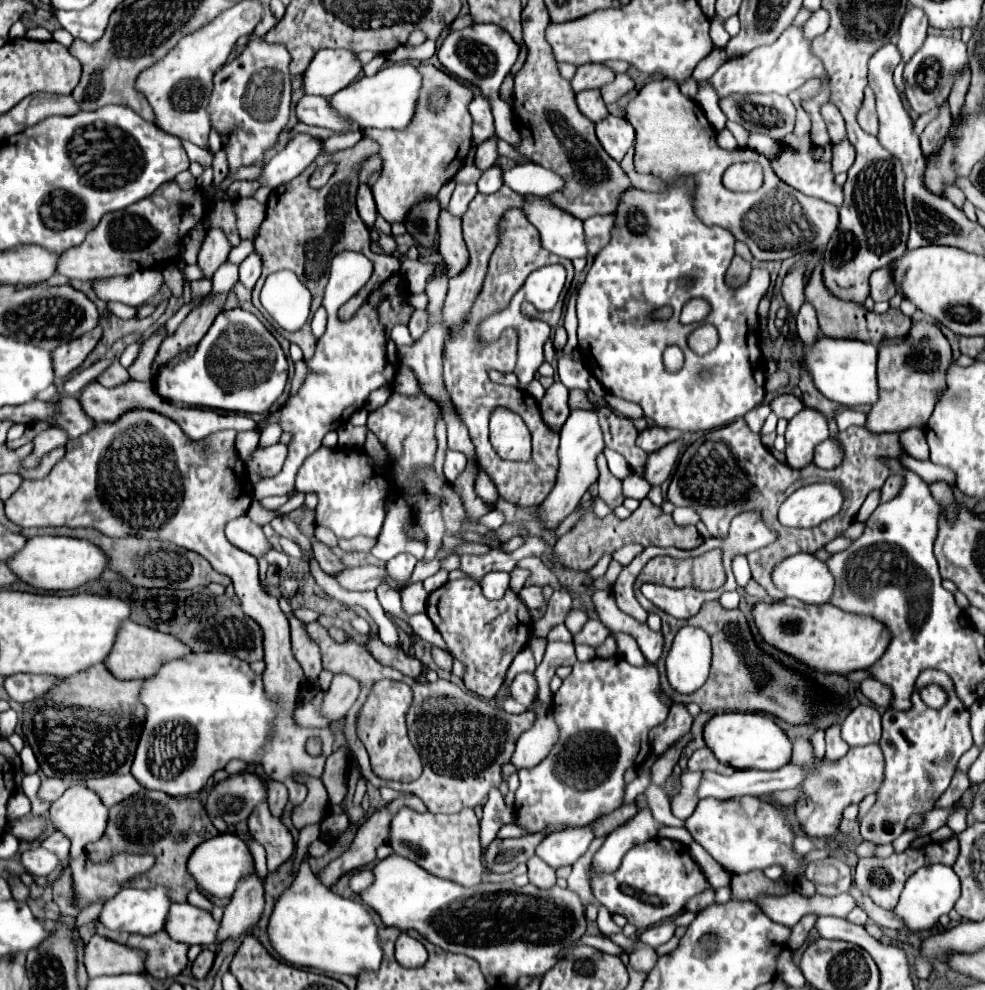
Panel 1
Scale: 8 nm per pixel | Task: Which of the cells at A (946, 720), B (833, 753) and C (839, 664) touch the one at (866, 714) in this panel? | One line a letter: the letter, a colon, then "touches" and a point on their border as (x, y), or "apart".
A: touches (881, 727)
B: touches (842, 737)
C: apart

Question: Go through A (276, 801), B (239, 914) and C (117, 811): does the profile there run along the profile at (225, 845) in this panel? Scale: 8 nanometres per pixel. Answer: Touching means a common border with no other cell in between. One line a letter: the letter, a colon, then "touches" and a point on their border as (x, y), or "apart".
A: apart
B: touches (240, 882)
C: touches (191, 856)

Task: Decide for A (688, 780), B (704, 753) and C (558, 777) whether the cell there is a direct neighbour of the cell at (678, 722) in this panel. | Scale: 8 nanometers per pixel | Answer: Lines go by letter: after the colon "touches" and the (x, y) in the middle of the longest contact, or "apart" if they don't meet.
A: apart
B: apart
C: touches (653, 727)

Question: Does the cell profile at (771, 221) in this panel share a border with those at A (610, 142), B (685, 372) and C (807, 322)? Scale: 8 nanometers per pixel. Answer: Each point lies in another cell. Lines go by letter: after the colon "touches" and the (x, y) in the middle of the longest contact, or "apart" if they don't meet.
A: touches (633, 128)
B: touches (695, 210)
C: apart

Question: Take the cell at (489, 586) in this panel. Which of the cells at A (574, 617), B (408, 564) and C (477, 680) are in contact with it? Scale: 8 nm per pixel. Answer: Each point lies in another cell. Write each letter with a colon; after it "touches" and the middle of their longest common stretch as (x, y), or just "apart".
A: apart
B: apart
C: touches (487, 598)

